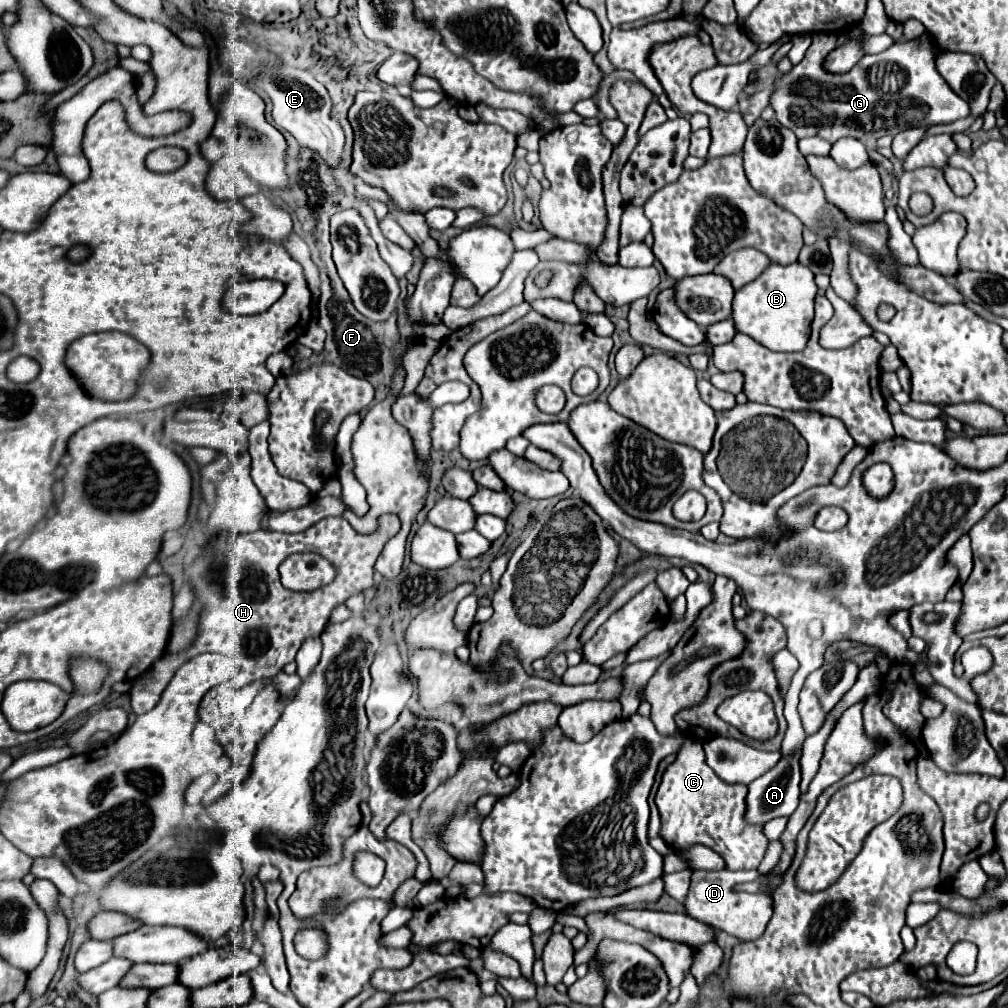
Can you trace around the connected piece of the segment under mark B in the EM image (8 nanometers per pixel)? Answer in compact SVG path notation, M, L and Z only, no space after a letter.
M798 261L786 267L770 263L758 279L736 291L736 297L732 301L732 321L736 325L736 331L754 337L754 341L766 349L778 353L796 353L802 351L810 339L814 297L814 273L806 265Z

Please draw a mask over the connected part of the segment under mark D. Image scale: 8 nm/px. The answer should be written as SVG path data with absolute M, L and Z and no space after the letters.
M694 871L692 873L692 883L690 883L690 891L684 903L684 909L690 917L718 927L722 931L726 931L728 935L734 935L740 941L756 941L773 914L773 897L768 893L746 893L742 891L738 885L740 883L750 883L754 879L758 879L760 873L758 871Z

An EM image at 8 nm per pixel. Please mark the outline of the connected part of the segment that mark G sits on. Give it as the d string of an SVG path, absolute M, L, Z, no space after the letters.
M924 33L920 39L892 45L884 53L864 55L854 65L854 69L844 75L824 73L822 61L816 61L814 57L816 57L816 51L806 51L806 57L802 59L802 63L798 63L790 73L776 79L774 93L770 97L770 103L772 103L772 109L776 111L778 121L784 127L792 129L798 139L818 135L830 143L834 143L840 137L854 137L864 143L874 143L882 135L894 137L896 133L912 127L952 123L970 113L968 103L962 97L958 97L950 89L950 85L940 77L934 63L934 41L930 39L928 33Z

